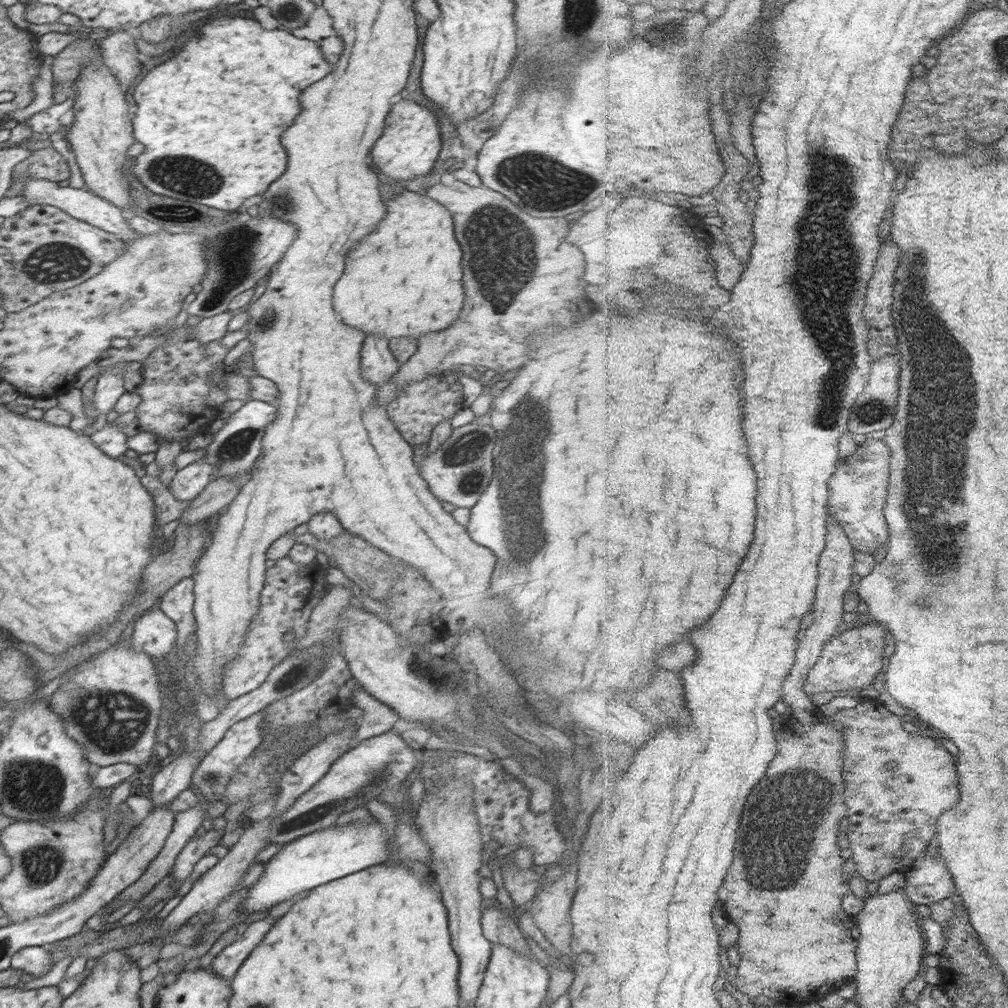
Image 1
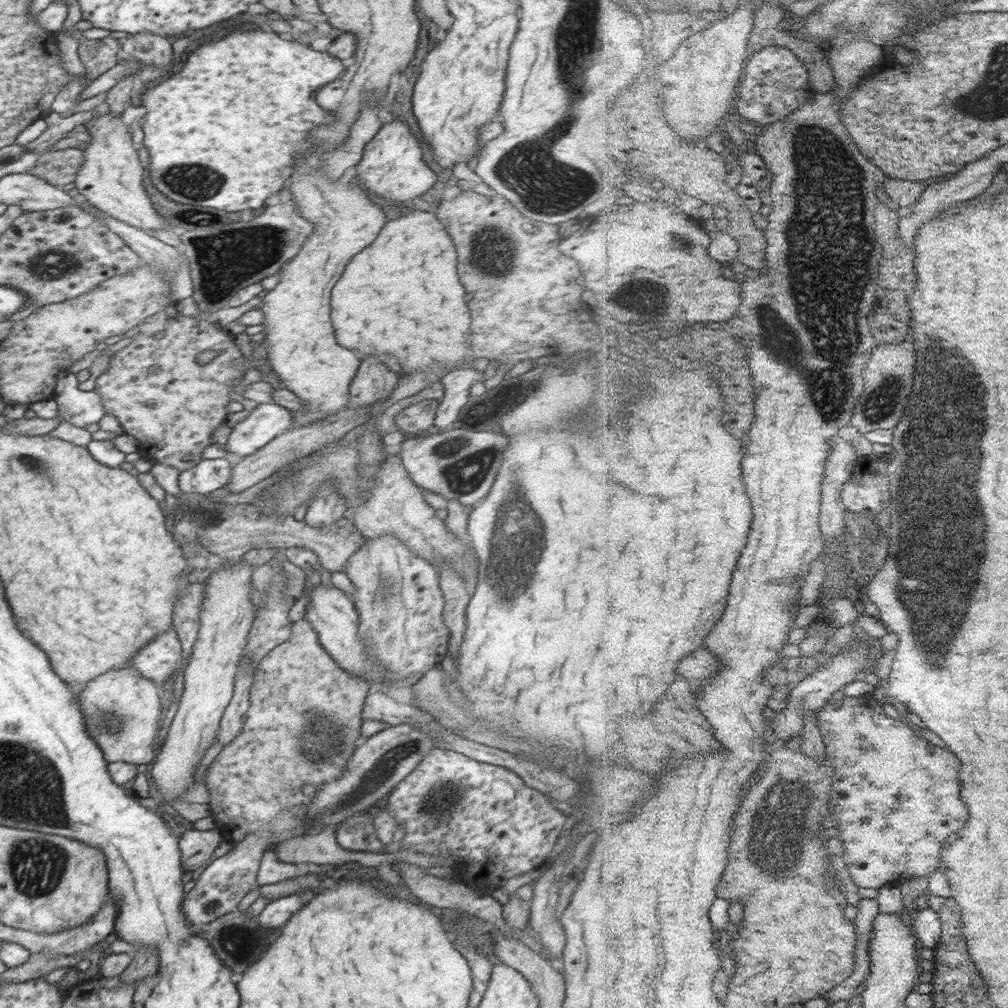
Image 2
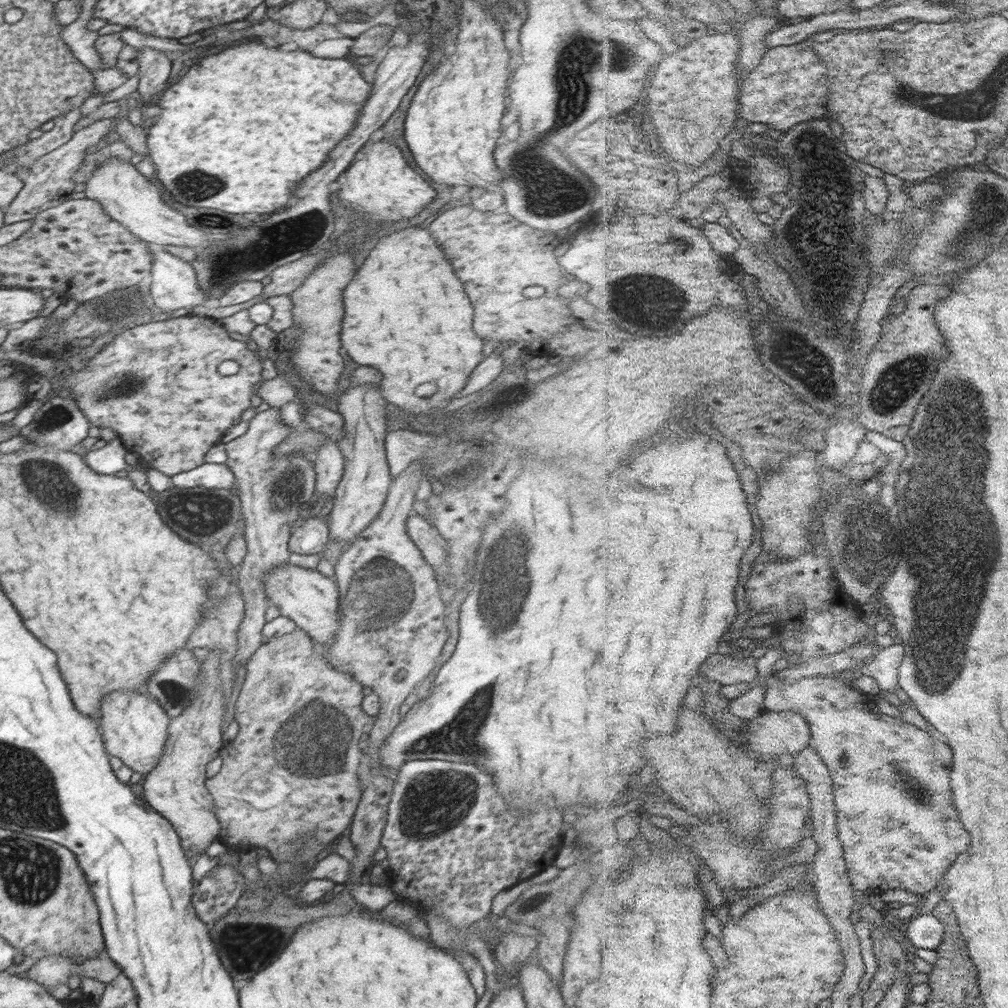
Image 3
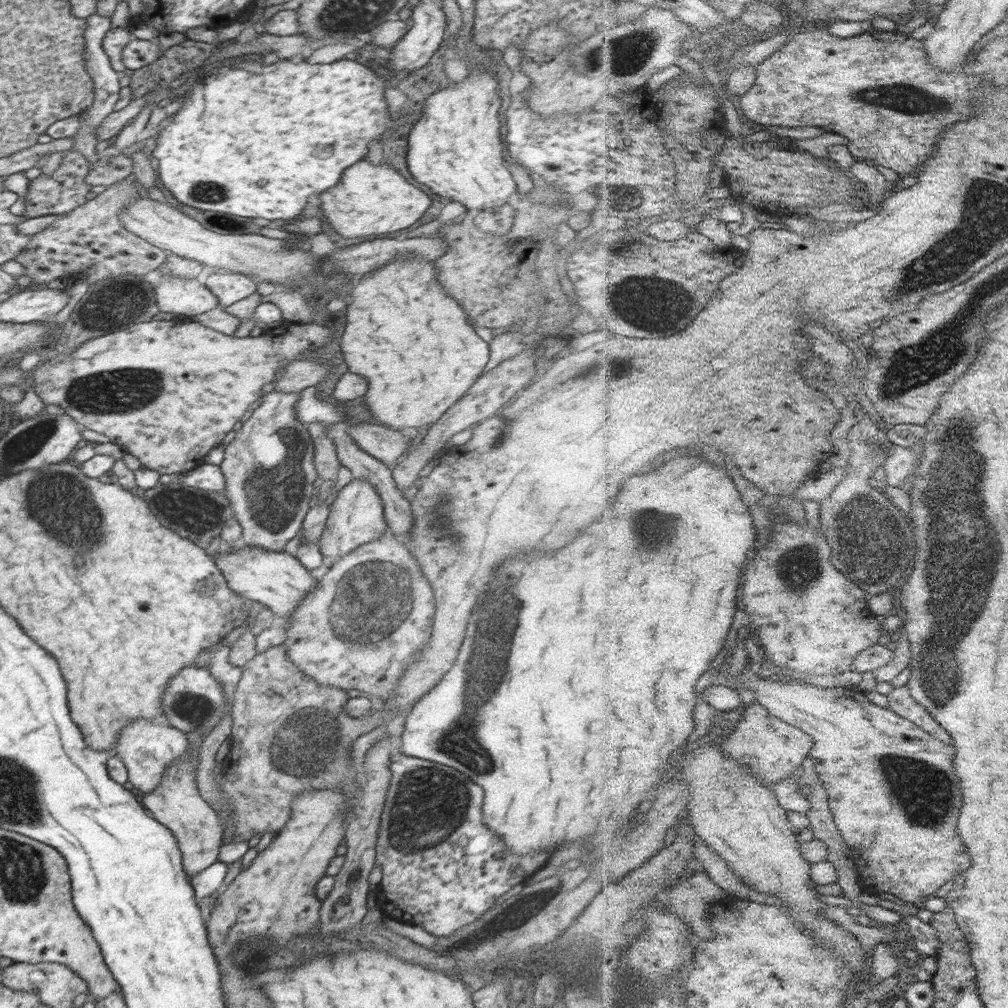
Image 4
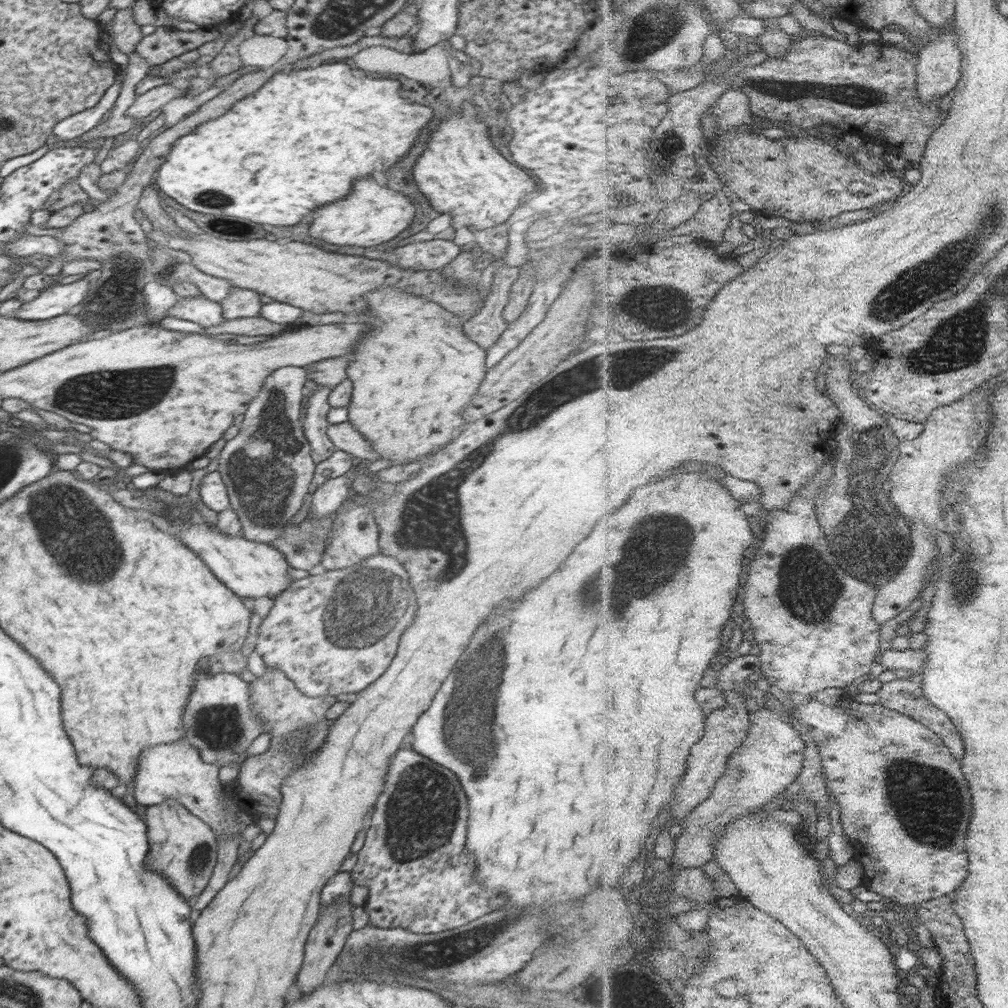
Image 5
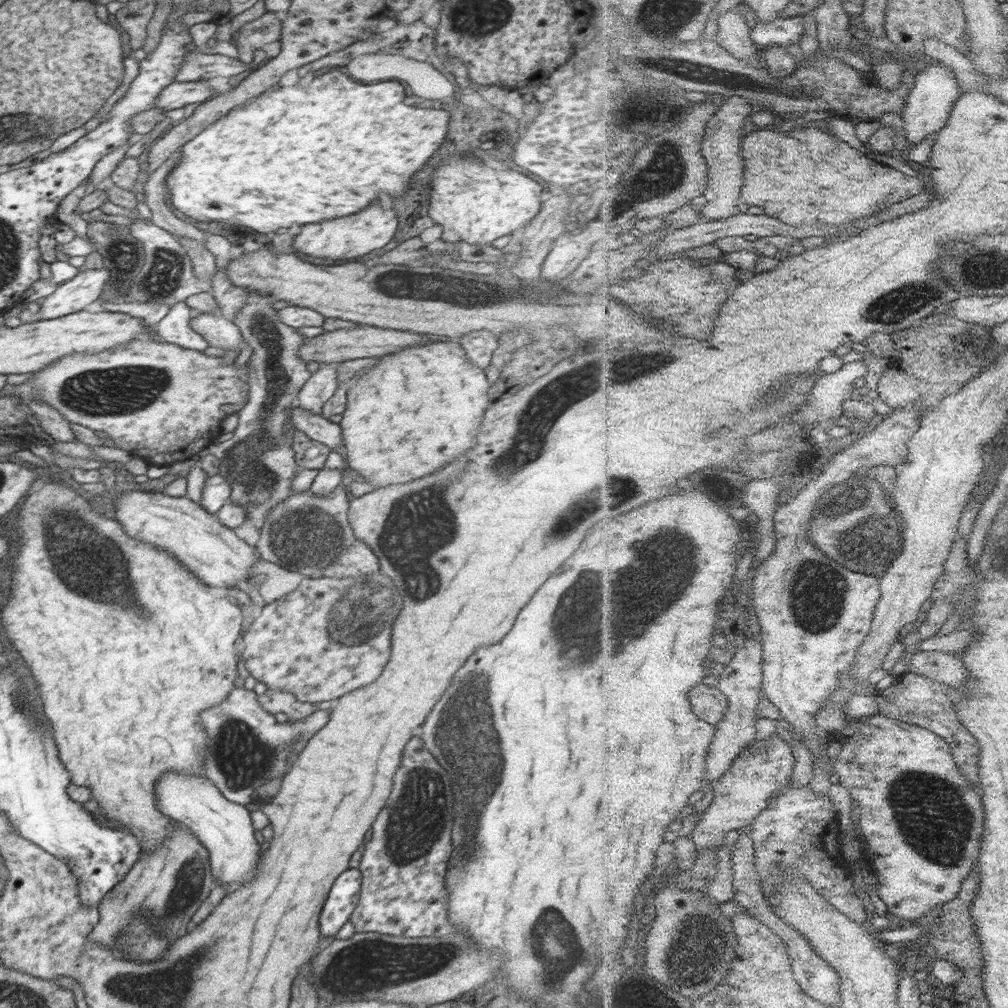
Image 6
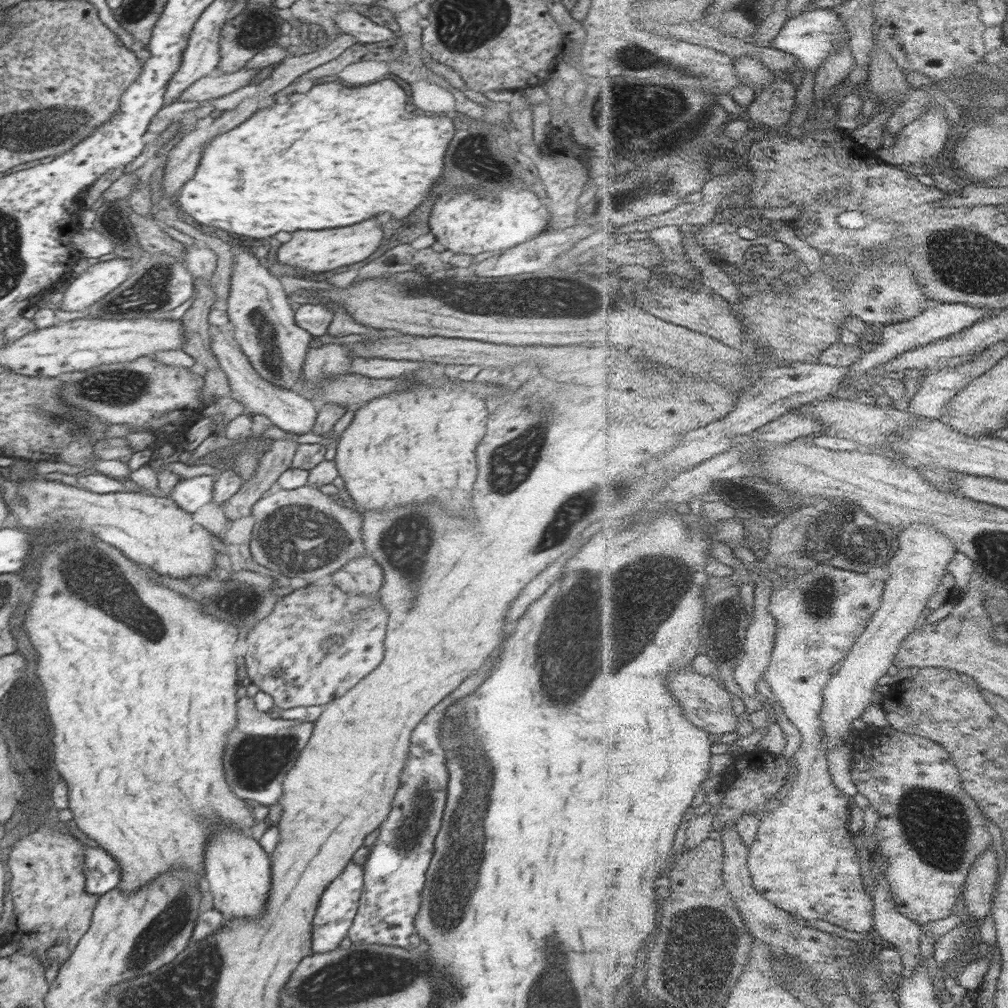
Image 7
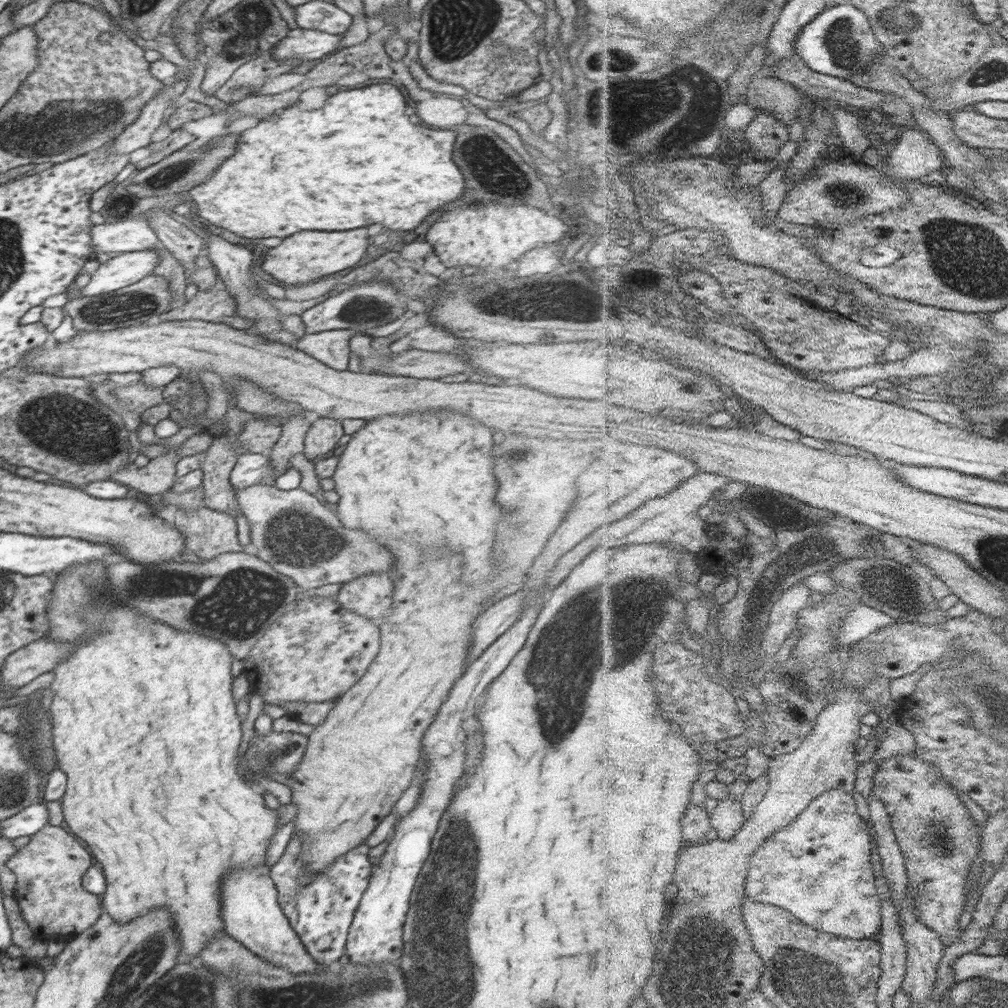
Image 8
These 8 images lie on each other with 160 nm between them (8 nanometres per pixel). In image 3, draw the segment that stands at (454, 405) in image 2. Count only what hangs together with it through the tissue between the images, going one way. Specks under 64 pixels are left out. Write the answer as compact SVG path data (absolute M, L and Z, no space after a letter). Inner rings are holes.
M492 353L483 358L478 366L472 371L466 386L457 392L451 400L476 393L492 382L497 382L505 374L504 357L501 354Z

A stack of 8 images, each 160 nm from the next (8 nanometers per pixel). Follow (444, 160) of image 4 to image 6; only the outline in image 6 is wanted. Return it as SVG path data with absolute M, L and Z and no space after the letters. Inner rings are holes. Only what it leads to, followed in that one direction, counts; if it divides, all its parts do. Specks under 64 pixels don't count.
M478 153L477 159L466 159L460 154L434 172L428 216L443 230L442 240L492 244L496 238L524 228L538 214L542 186L521 172L504 170L503 165L484 161Z

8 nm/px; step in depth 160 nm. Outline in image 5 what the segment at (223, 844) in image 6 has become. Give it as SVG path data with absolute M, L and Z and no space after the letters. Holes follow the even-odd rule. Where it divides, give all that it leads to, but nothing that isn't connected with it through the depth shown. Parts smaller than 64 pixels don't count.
M186 739L147 746L138 758L135 784L131 791L138 803L148 807L162 804L167 799L174 799L176 803L180 803L194 816L203 820L212 829L217 840L223 834L231 832L240 832L242 838L241 831L245 828L247 819L240 810L231 811L221 801L223 791L222 782L218 779L219 764L206 764L199 755L199 750Z

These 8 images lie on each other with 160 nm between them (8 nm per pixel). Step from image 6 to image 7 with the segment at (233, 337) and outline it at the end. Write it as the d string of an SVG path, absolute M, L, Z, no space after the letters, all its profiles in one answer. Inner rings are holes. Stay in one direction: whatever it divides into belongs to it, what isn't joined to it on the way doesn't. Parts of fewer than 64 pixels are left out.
M213 328L211 330L211 350L219 361L219 367L228 378L229 396L244 405L245 412L266 416L274 425L286 433L304 435L314 434L314 423L318 412L313 402L297 390L274 386L254 370L249 358L241 351L232 338L229 328Z

